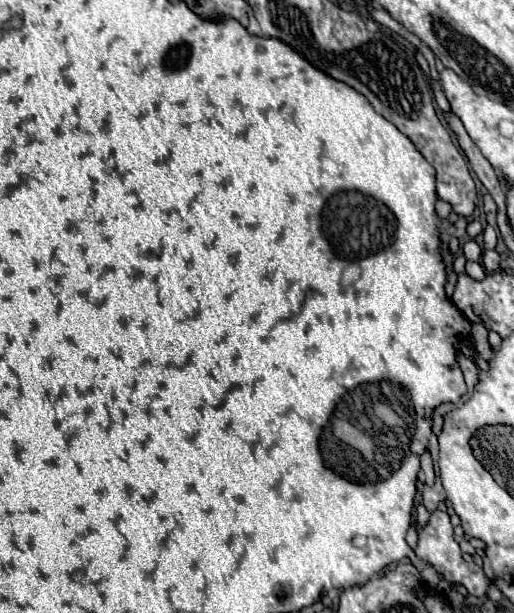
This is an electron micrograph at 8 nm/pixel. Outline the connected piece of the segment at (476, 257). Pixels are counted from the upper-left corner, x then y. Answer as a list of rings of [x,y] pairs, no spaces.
[[[466,241],[462,251],[464,251],[464,257],[466,257],[468,261],[480,261],[480,257],[482,257],[482,249],[478,247],[476,241]]]

